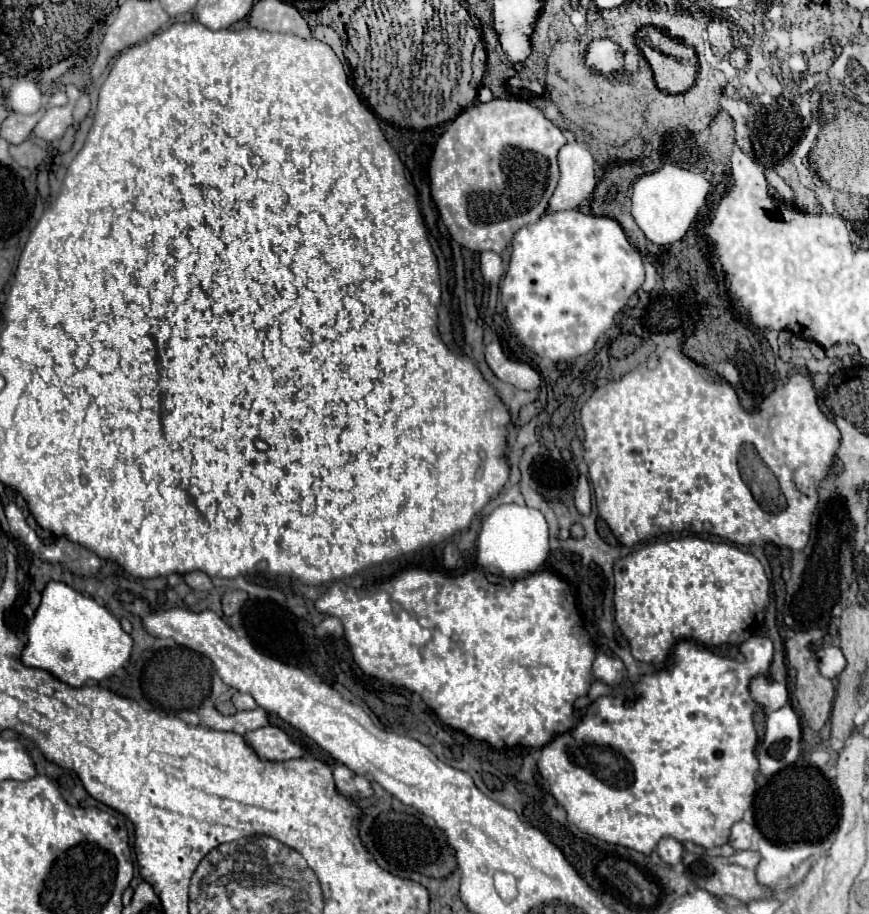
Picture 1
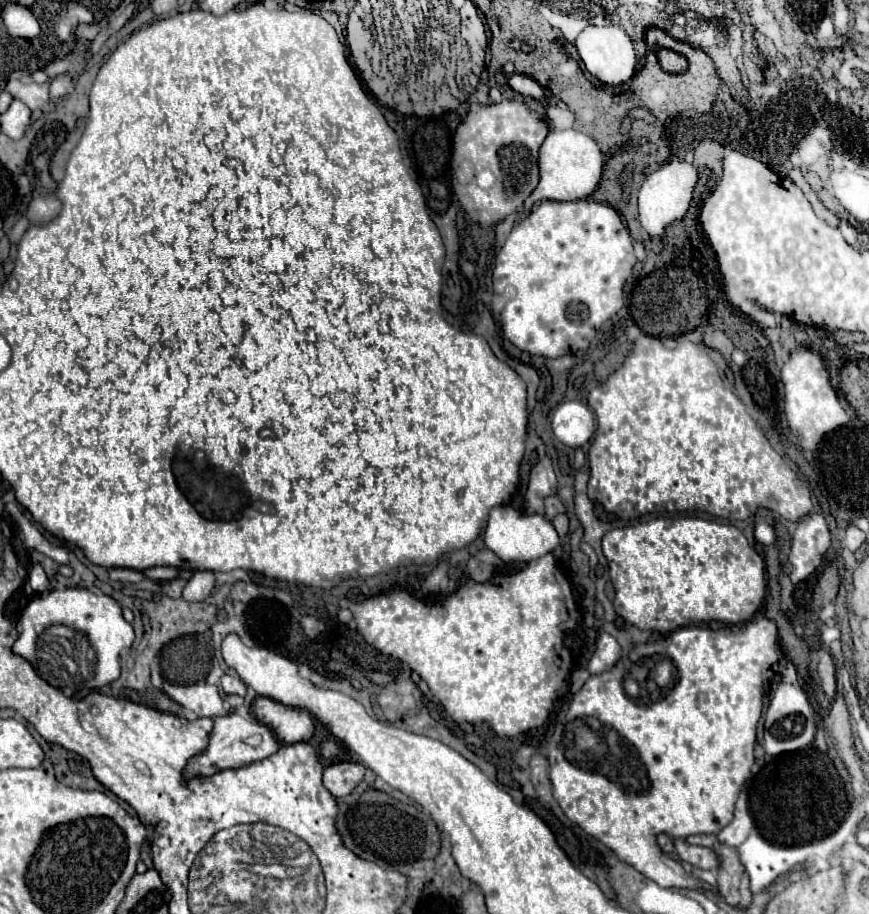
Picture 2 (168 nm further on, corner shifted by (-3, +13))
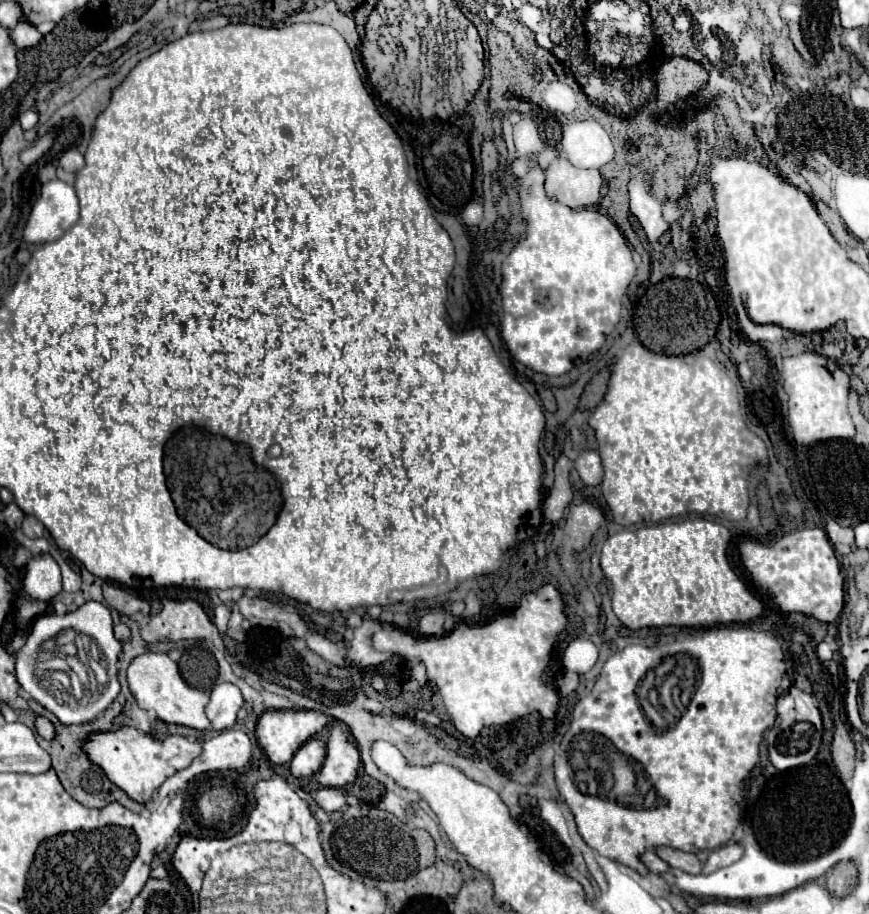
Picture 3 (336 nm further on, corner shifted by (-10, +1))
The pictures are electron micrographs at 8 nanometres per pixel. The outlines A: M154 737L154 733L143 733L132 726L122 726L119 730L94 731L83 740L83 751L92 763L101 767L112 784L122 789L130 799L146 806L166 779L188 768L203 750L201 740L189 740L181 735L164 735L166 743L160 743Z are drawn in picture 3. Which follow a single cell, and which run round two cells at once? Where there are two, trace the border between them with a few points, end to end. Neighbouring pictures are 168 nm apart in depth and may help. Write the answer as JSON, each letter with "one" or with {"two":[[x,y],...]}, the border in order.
{"A":"one"}

